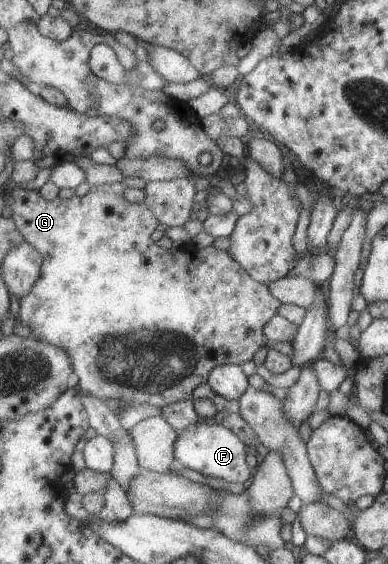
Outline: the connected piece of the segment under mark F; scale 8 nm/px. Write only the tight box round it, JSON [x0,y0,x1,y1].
[175,421,254,483]

